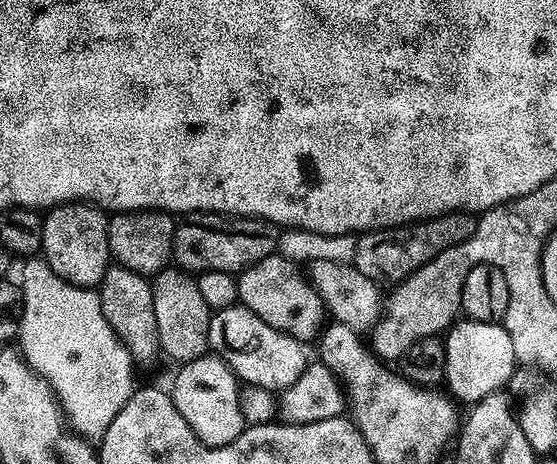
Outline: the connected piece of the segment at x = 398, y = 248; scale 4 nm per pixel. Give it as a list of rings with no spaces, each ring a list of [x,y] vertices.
[[[460,209],[448,215],[438,215],[436,219],[421,219],[417,223],[403,223],[399,227],[382,227],[379,231],[364,231],[356,238],[353,266],[374,283],[400,283],[402,279],[421,269],[421,265],[433,261],[437,253],[445,253],[445,249],[453,249],[453,245],[469,241],[469,237],[473,237],[476,222],[474,214]]]

